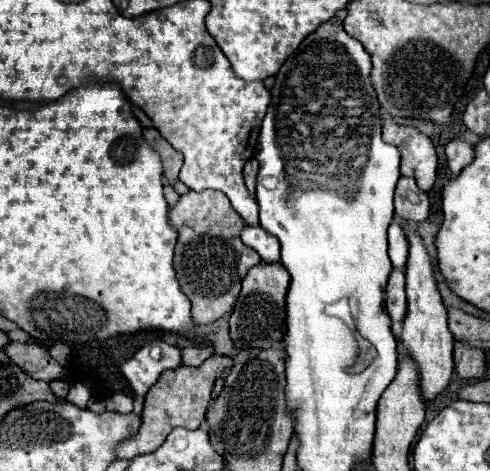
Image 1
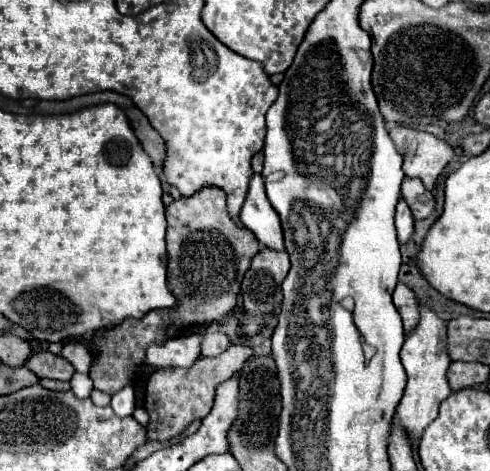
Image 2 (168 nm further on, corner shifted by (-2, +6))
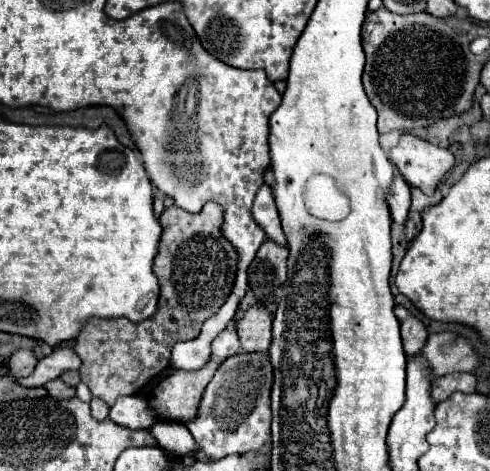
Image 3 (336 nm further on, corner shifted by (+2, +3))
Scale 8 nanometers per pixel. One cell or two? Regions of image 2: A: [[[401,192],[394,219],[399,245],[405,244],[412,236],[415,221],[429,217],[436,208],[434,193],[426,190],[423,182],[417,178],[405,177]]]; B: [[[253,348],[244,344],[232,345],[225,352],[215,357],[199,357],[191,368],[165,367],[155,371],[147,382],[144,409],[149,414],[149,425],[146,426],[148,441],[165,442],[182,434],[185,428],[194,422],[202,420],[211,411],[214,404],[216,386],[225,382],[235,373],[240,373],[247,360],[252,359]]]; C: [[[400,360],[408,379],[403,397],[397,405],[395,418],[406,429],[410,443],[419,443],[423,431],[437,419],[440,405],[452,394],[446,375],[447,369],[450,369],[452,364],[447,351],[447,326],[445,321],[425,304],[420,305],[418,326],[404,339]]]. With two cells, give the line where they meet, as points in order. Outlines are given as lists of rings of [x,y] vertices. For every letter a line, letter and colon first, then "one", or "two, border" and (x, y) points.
A: two, border (401, 195), (408, 208), (416, 220)
B: one
C: one

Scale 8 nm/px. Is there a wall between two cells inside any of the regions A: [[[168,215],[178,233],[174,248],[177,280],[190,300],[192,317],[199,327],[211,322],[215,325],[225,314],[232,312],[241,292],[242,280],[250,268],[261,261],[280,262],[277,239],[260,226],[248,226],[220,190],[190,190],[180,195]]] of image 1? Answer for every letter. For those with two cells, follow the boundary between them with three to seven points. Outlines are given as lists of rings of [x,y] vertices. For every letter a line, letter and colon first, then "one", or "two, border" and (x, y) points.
A: two, border (247, 225), (240, 232), (240, 239), (261, 260)

